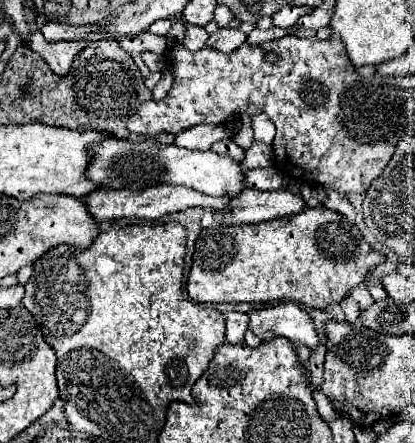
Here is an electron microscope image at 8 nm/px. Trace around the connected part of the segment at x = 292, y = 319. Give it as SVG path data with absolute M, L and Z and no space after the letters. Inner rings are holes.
M293 302L251 310L249 328L263 340L269 342L275 336L285 336L293 344L305 344L311 350L319 344L311 316Z

